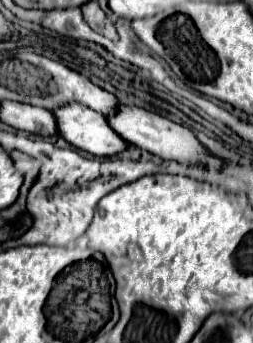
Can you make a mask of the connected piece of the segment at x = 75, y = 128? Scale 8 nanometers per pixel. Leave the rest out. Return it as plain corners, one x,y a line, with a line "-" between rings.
67,103
53,109
53,117
57,121
59,135
69,141
73,147
83,149
97,157
109,157
127,147
127,143
107,125
107,119
81,105

